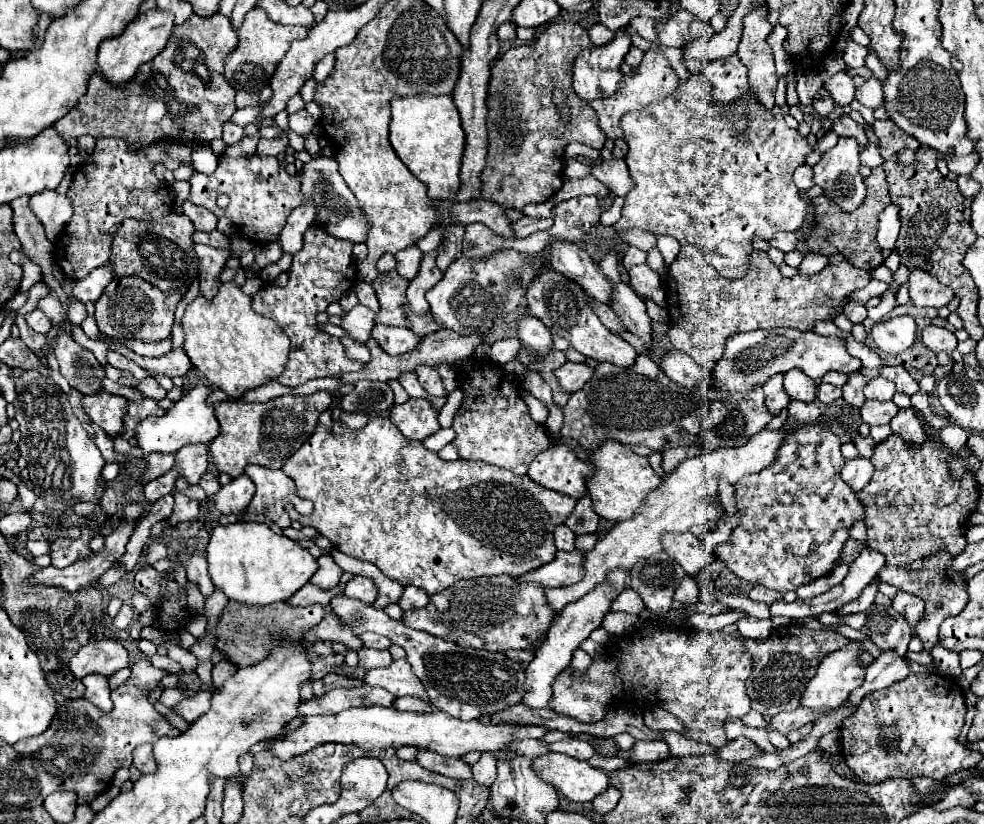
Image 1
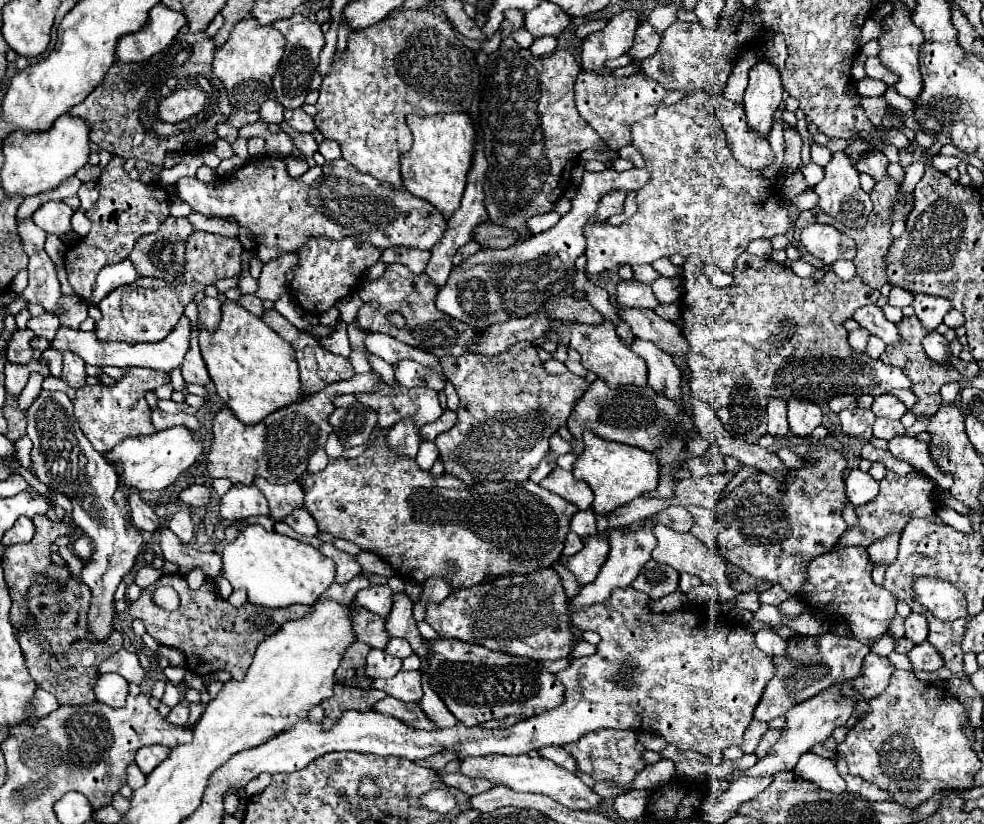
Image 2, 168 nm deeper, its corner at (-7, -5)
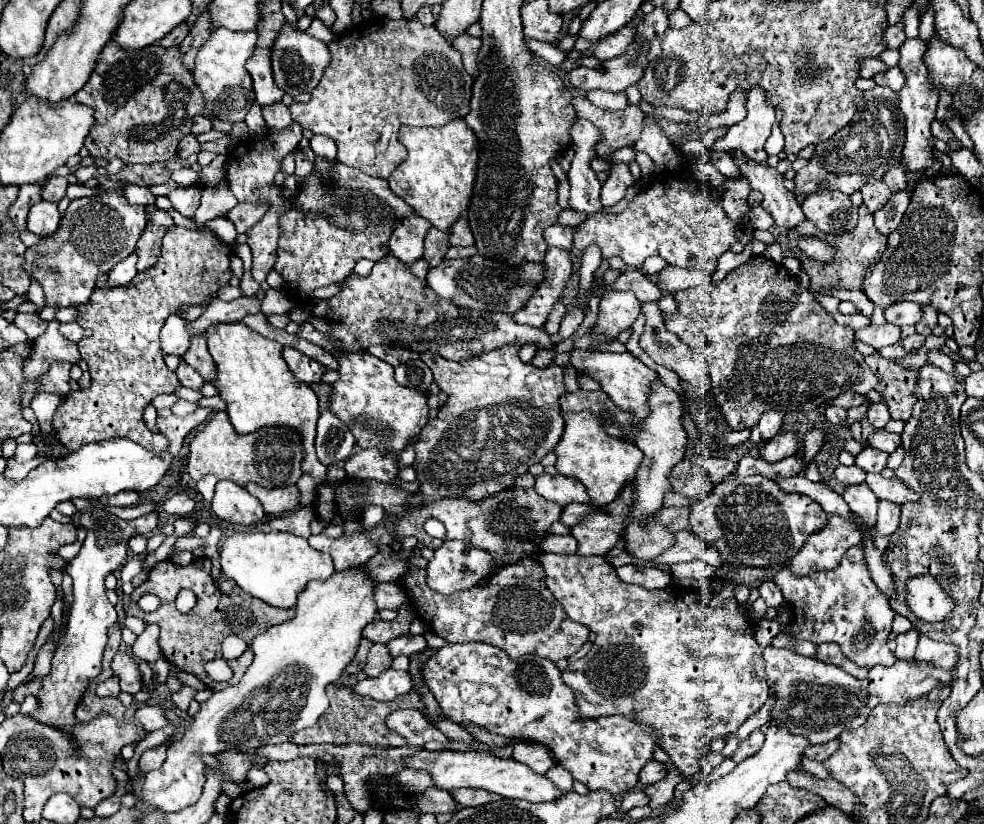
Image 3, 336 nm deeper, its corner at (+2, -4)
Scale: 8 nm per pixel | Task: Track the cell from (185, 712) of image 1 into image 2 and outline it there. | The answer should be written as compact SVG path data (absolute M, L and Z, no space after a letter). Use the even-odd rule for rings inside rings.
M178 703L176 707L170 709L166 721L174 723L174 725L188 725L188 707L182 705L182 703Z

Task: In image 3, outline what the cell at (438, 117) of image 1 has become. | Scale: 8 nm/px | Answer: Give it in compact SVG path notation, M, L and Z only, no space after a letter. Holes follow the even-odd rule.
M453 120L441 128L401 126L399 142L407 148L409 156L393 170L393 176L389 176L387 182L391 190L437 230L451 228L467 208L473 192L479 158L477 136L465 126L465 120Z

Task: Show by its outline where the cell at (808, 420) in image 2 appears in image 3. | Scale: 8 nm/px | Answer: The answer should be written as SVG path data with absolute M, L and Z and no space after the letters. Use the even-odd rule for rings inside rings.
M781 428L779 434L775 434L765 446L761 448L761 456L767 462L777 462L787 456L793 456L799 450L799 438L797 438L797 428Z

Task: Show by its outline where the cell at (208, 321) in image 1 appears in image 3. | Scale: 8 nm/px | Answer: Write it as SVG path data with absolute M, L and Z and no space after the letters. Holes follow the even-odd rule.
M219 322L205 332L205 338L215 362L215 378L211 384L225 400L227 414L235 430L241 434L249 434L263 426L279 424L301 430L305 448L305 460L301 468L303 472L311 474L315 482L323 482L327 468L317 460L313 446L315 424L319 418L319 400L307 384L295 380L295 376L289 372L287 362L283 360L283 344L257 334L243 322Z

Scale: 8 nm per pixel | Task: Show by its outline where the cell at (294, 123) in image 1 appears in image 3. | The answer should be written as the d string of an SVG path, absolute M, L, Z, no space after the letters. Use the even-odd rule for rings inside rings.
M275 102L271 106L263 106L263 118L269 128L283 130L293 124L293 118L289 114L289 108L283 102Z

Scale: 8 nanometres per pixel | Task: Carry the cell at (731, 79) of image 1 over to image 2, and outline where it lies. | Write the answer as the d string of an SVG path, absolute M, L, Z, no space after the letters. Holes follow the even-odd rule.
M718 95L714 109L728 135L732 155L740 165L750 167L754 171L764 171L774 163L774 153L770 149L770 143L768 141L762 143L762 139L754 139L754 131L750 131L746 123L742 105L736 105L724 99L722 95Z

